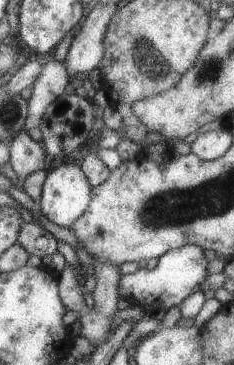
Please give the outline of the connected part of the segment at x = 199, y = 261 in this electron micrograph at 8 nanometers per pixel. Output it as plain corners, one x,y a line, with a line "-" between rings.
190,245
169,251
159,260
154,270
142,268
134,274
124,276
120,284
120,292
122,292
121,297
128,298
137,308
143,309
145,314
151,315
160,312
162,308
169,311
174,306
181,307
186,300
200,293
208,278
210,278
210,260
204,248

